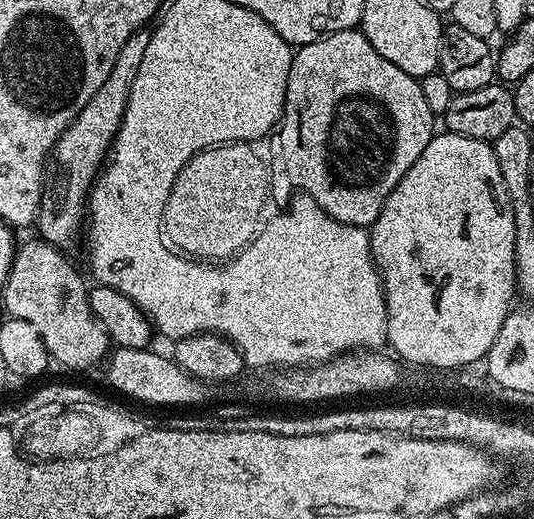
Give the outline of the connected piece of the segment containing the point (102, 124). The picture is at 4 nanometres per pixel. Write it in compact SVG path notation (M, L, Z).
M148 28L135 31L127 43L119 51L115 59L115 67L111 67L111 75L103 82L103 87L91 95L85 106L78 111L73 122L59 135L59 139L53 144L53 151L49 154L47 168L45 170L45 182L41 192L41 202L37 212L35 229L38 229L40 240L49 245L55 245L58 249L68 250L68 245L77 237L77 228L82 228L83 218L87 213L87 198L90 189L95 184L95 178L99 170L104 166L113 147L113 141L117 138L117 132L121 126L121 116L127 111L127 99L131 95L131 83L135 83L135 75L139 75L139 63L143 63L143 51L147 51L150 30Z

